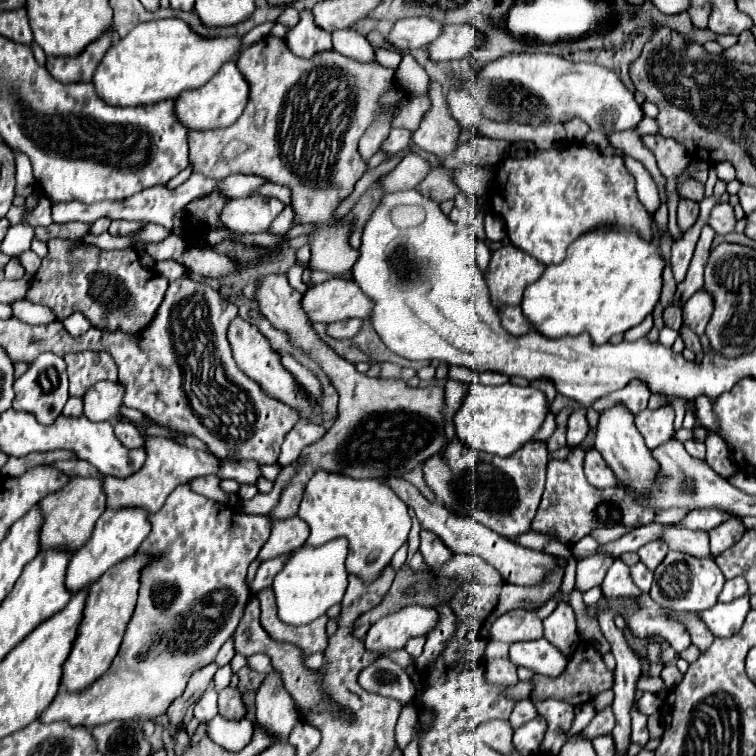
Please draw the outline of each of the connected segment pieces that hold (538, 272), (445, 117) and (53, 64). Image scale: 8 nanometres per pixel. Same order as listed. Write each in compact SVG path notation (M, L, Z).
M512 242L492 252L484 278L498 316L504 306L520 306L524 288L544 274L544 266L526 252L520 252L520 248L512 248Z
M430 80L430 110L422 118L416 136L412 138L414 144L438 158L448 158L458 150L458 136L462 126L452 116L442 86L436 80Z
M108 28L98 40L90 42L78 56L48 56L46 68L58 82L92 82L92 72L96 72L96 64L104 58L110 44L116 40L116 28Z

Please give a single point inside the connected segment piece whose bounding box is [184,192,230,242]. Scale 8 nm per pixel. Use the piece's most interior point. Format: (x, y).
(205, 212)

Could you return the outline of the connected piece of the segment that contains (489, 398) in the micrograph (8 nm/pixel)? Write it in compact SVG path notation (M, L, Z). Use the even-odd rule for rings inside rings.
M510 382L500 386L472 384L460 410L454 414L456 436L468 448L496 456L510 456L536 436L548 412L550 404L546 394L534 386L516 386Z

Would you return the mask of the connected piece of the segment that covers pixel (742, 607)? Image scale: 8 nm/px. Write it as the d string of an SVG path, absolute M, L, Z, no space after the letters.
M744 594L728 604L716 604L710 610L700 612L706 626L712 630L718 638L730 638L736 632L740 632L746 614L750 612L750 596Z

